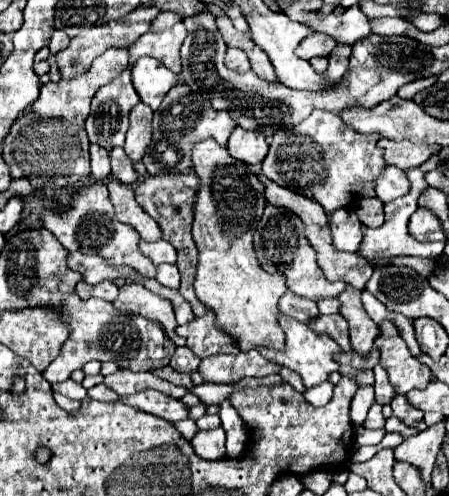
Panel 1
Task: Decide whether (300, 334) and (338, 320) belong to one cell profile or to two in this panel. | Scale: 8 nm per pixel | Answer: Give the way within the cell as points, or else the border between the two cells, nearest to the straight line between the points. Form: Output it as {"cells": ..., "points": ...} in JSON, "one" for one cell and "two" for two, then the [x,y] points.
{"cells":"two","points":[[309,324],[316,333],[326,334],[335,339],[343,349],[343,352]]}

